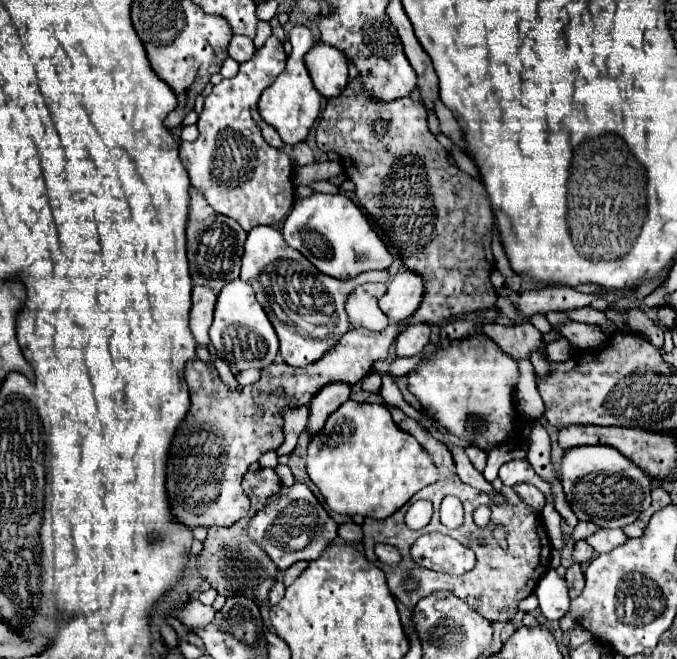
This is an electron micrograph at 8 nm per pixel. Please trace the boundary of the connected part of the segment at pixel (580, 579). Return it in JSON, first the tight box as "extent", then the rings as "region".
{"extent":[566,564,584,598],"region":[[[572,564],[568,570],[566,570],[566,584],[568,584],[568,592],[570,592],[570,598],[576,598],[582,588],[584,588],[584,574],[582,574],[582,566],[580,564]]]}

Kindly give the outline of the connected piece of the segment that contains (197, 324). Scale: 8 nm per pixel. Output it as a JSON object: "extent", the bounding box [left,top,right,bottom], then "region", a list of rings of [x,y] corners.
{"extent":[190,286,216,346],"region":[[[194,286],[192,288],[192,310],[190,310],[190,330],[194,334],[194,340],[200,346],[208,346],[208,328],[212,324],[212,312],[216,304],[216,292],[210,288]]]}

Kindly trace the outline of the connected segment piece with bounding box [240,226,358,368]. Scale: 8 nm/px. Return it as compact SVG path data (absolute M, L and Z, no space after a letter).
M256 226L248 234L240 278L254 288L278 334L280 356L288 366L304 368L306 364L314 364L350 330L344 306L358 278L342 282L322 274L298 250L290 248L282 232L274 226Z

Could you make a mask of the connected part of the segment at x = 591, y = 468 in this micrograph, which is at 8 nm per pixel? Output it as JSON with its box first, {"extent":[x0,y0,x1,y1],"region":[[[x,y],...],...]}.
{"extent":[558,446,652,528],"region":[[[610,446],[568,448],[560,458],[558,478],[562,482],[564,496],[578,520],[594,522],[600,528],[624,528],[650,506],[652,480]]]}

